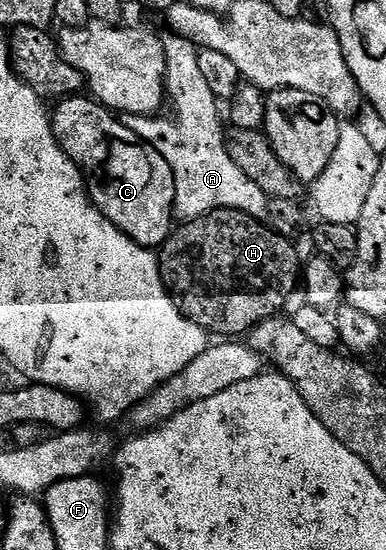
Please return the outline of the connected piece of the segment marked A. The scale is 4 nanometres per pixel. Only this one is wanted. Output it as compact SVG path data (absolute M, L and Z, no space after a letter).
M168 35L163 38L166 71L164 87L167 100L172 100L172 117L149 115L147 117L123 118L126 127L134 131L146 144L152 145L170 163L174 171L176 188L175 216L180 219L200 217L215 209L237 209L257 219L267 218L270 213L270 198L258 183L250 183L228 154L225 126L220 126L218 98L198 68L200 49L185 37Z

